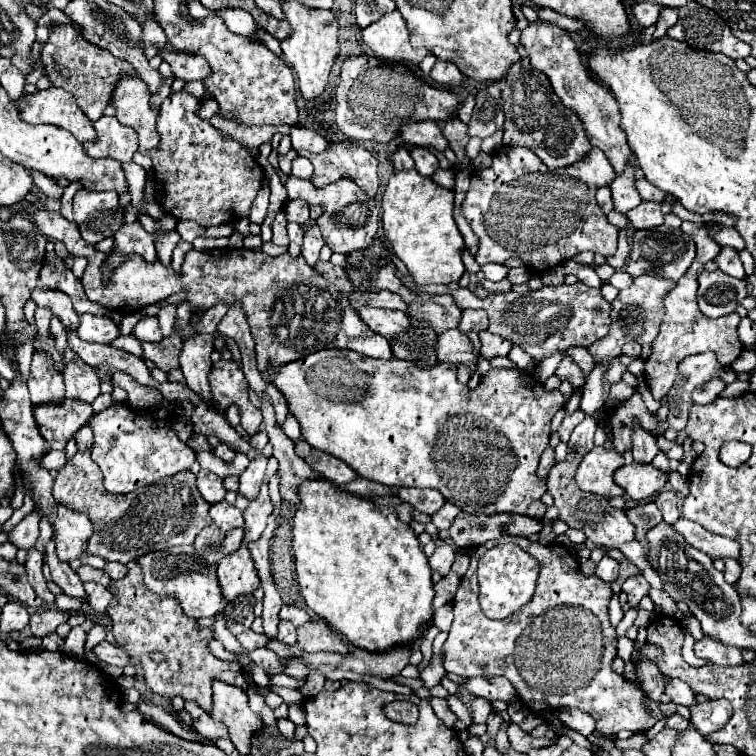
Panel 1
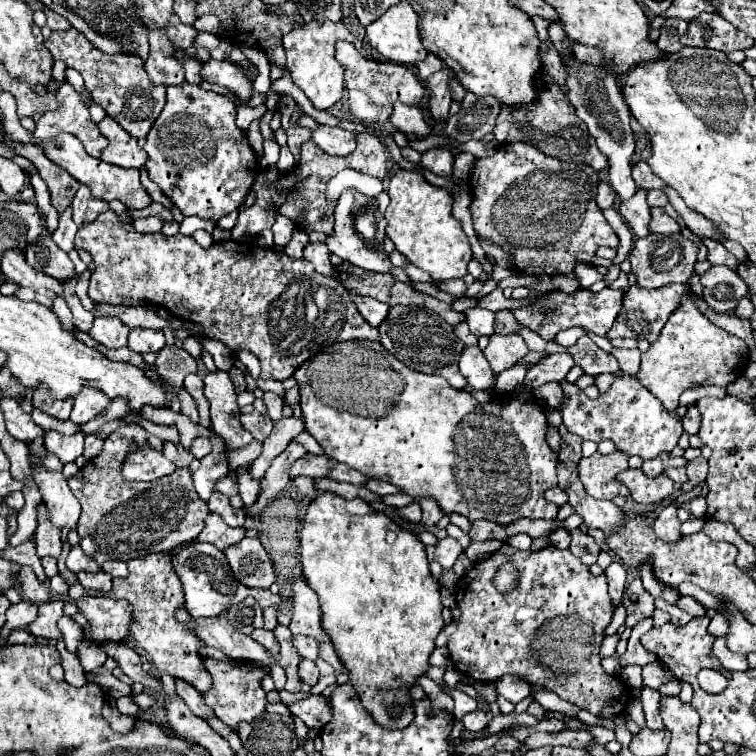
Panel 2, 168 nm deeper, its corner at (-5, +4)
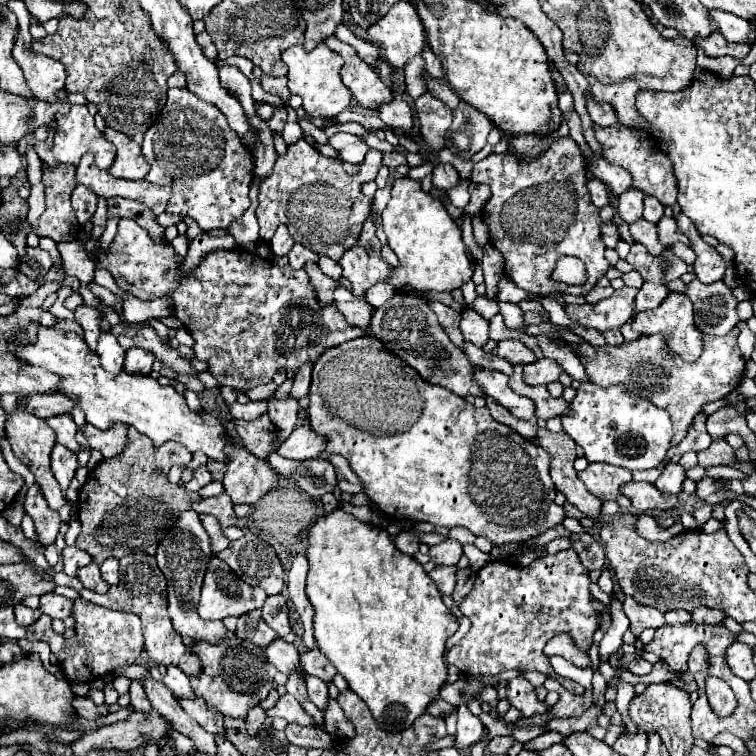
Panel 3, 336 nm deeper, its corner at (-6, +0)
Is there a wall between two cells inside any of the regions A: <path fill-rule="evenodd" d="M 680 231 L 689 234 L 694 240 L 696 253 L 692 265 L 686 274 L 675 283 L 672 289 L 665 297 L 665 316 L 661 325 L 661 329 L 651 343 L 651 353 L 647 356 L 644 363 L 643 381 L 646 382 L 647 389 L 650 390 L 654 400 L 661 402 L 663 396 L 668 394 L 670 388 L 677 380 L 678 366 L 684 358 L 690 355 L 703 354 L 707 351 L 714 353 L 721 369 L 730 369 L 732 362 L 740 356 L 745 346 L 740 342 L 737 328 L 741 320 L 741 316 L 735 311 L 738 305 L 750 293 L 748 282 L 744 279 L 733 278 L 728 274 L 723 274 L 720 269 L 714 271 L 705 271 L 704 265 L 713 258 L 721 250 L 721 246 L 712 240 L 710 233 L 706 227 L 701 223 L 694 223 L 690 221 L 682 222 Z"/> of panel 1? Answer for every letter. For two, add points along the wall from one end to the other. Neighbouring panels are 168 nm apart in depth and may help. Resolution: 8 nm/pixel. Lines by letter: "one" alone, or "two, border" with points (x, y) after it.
A: two, border (704, 271), (696, 278), (696, 303), (699, 309), (708, 317), (713, 318), (734, 311)

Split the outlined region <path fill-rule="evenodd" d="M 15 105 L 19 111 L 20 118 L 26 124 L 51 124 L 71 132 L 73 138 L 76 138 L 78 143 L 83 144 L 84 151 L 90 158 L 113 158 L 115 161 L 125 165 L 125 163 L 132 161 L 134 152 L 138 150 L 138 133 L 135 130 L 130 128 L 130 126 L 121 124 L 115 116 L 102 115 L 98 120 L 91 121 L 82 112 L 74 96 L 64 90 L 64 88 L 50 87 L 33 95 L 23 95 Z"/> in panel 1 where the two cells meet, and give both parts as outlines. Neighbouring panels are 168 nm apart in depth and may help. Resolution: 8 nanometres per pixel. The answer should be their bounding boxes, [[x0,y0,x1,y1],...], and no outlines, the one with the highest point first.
[[15,87,97,144],[83,116,138,165]]

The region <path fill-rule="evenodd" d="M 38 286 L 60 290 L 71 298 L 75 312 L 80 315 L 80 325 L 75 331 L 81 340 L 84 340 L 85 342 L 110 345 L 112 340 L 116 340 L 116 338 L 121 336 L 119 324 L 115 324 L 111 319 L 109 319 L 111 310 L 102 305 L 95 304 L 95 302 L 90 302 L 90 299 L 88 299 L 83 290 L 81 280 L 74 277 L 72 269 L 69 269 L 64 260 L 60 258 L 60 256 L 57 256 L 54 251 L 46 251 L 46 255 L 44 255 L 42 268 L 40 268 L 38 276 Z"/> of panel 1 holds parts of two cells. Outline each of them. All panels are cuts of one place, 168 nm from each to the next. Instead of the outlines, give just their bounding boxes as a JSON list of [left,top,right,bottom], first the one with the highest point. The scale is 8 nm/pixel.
[[38,251,111,317],[75,313,121,345]]

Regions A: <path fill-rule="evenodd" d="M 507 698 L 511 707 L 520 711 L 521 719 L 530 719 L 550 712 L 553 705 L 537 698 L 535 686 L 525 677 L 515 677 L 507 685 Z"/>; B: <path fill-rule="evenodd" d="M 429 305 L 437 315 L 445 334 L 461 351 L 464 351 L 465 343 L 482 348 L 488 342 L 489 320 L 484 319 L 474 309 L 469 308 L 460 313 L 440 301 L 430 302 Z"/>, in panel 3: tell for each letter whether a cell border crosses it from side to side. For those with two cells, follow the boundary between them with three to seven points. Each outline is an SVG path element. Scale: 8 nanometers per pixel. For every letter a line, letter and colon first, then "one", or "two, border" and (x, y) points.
A: one
B: two, border (461, 313), (458, 327), (465, 342)

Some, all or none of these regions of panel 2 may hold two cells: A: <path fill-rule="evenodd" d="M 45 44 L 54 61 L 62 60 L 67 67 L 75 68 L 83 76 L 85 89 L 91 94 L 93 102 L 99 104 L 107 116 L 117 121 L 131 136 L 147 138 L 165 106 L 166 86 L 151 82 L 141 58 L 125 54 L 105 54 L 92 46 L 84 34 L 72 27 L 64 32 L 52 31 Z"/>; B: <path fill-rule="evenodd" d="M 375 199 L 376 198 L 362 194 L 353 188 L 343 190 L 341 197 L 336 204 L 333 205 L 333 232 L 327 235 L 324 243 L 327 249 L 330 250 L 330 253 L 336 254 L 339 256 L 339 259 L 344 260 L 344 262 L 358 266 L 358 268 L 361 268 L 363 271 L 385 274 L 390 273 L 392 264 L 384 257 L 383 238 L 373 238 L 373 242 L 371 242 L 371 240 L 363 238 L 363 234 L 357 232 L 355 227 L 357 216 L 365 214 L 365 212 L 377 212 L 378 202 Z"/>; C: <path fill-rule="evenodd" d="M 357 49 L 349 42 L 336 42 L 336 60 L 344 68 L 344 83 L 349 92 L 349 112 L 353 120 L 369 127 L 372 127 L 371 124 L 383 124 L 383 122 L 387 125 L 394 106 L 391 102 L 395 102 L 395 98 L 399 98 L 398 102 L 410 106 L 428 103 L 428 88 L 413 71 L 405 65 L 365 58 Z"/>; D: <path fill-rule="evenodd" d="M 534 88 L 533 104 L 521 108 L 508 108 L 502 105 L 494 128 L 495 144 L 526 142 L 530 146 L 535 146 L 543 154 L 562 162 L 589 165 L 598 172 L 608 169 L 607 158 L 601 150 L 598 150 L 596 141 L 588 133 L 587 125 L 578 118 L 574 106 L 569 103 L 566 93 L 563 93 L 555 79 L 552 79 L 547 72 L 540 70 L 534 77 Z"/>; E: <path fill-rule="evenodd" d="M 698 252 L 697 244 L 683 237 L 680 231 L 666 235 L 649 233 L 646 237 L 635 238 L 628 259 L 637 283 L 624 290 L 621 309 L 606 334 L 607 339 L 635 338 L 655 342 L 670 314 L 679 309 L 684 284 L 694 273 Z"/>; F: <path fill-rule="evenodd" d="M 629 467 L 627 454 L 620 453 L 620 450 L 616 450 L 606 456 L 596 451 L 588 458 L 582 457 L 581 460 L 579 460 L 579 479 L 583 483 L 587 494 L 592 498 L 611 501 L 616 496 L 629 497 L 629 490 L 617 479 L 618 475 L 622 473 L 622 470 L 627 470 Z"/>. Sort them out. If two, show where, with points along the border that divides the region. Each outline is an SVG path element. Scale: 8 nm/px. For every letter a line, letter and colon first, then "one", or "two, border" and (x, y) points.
A: one
B: one
C: one
D: one
E: two, border (636, 284), (648, 289), (674, 282), (679, 282), (683, 285)
F: one

